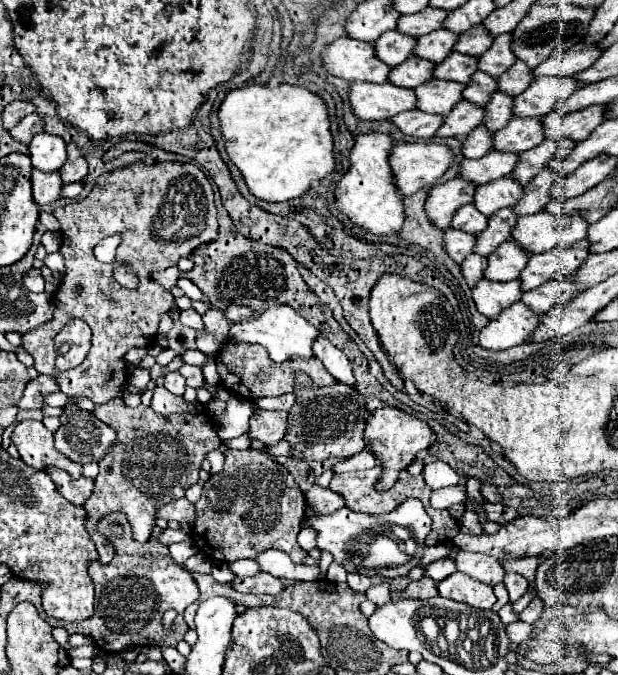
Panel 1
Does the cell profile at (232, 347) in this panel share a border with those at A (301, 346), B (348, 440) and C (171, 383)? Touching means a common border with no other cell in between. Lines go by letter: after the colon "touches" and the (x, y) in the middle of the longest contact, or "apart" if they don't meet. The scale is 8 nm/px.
A: touches (266, 351)
B: touches (310, 380)
C: apart

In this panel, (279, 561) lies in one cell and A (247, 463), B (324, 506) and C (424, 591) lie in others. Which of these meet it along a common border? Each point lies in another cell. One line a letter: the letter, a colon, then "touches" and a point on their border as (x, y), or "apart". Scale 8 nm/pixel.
A: touches (280, 550)
B: apart
C: apart

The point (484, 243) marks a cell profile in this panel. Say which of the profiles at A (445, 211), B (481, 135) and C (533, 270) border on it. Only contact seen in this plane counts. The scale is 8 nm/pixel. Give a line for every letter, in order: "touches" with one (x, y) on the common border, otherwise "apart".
A: apart
B: apart
C: apart

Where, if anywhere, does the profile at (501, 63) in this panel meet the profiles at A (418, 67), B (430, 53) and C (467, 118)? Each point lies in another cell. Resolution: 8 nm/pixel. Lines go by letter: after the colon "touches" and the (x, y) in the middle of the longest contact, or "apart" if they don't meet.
A: apart
B: apart
C: apart

